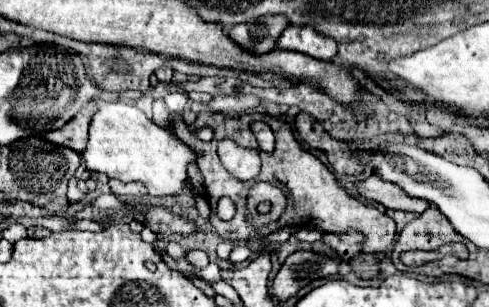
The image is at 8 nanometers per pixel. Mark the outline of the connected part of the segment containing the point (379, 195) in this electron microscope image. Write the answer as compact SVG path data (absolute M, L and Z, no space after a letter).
M371 174L369 178L365 178L359 184L355 184L353 186L353 194L365 196L369 200L375 200L375 202L383 204L387 209L415 212L415 214L423 214L427 210L427 206L429 206L429 202L407 196L399 186L395 186L391 182L385 182L379 176L375 176L375 174Z

